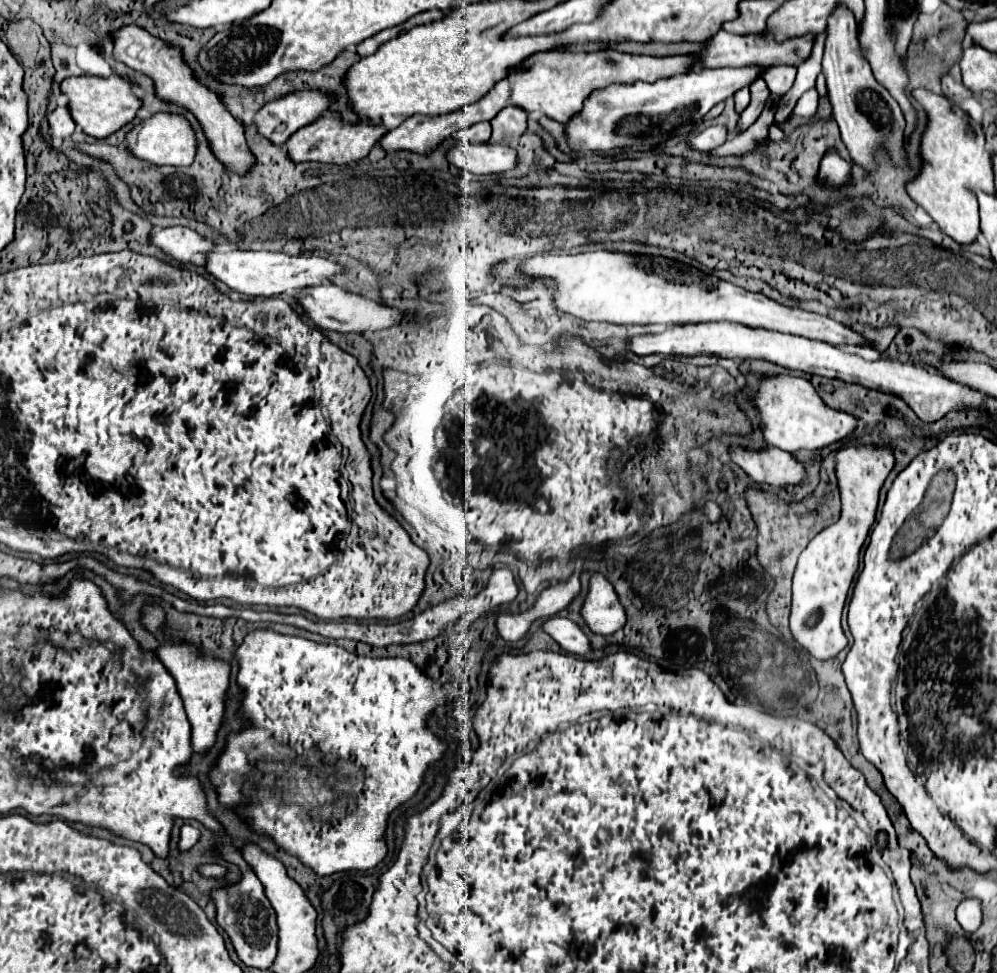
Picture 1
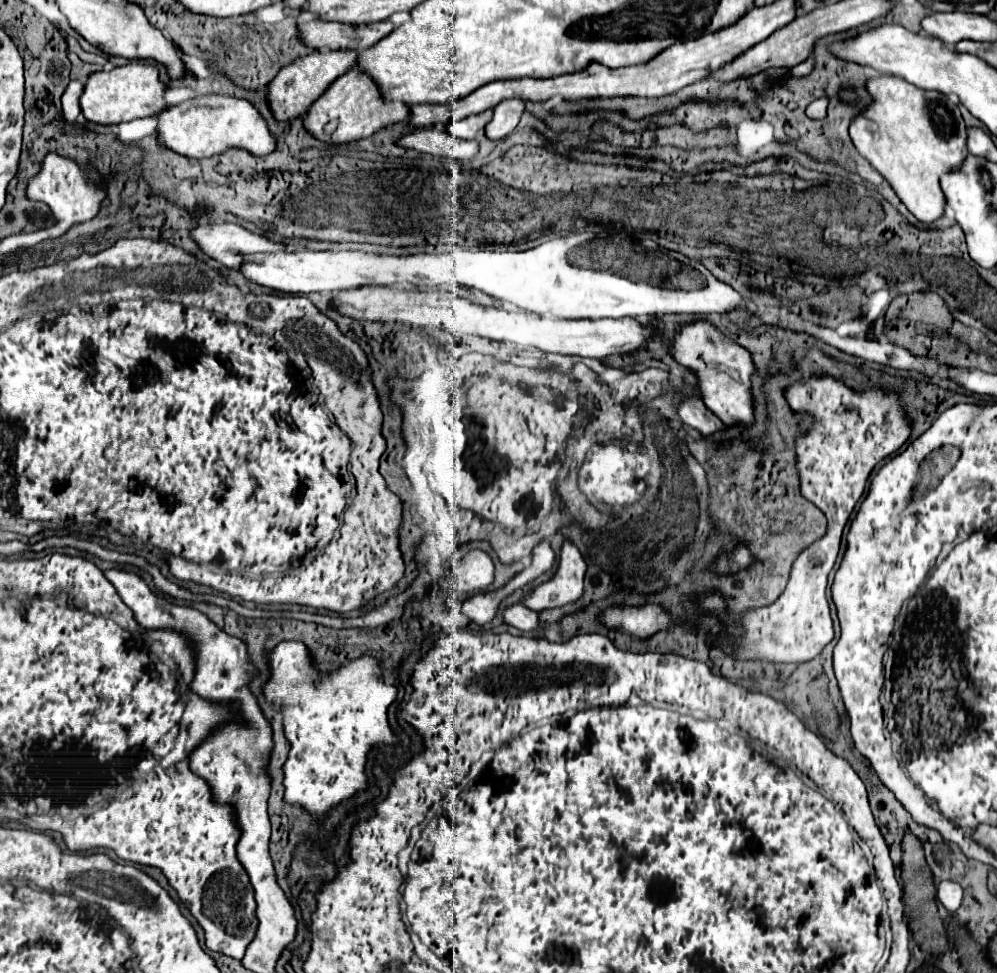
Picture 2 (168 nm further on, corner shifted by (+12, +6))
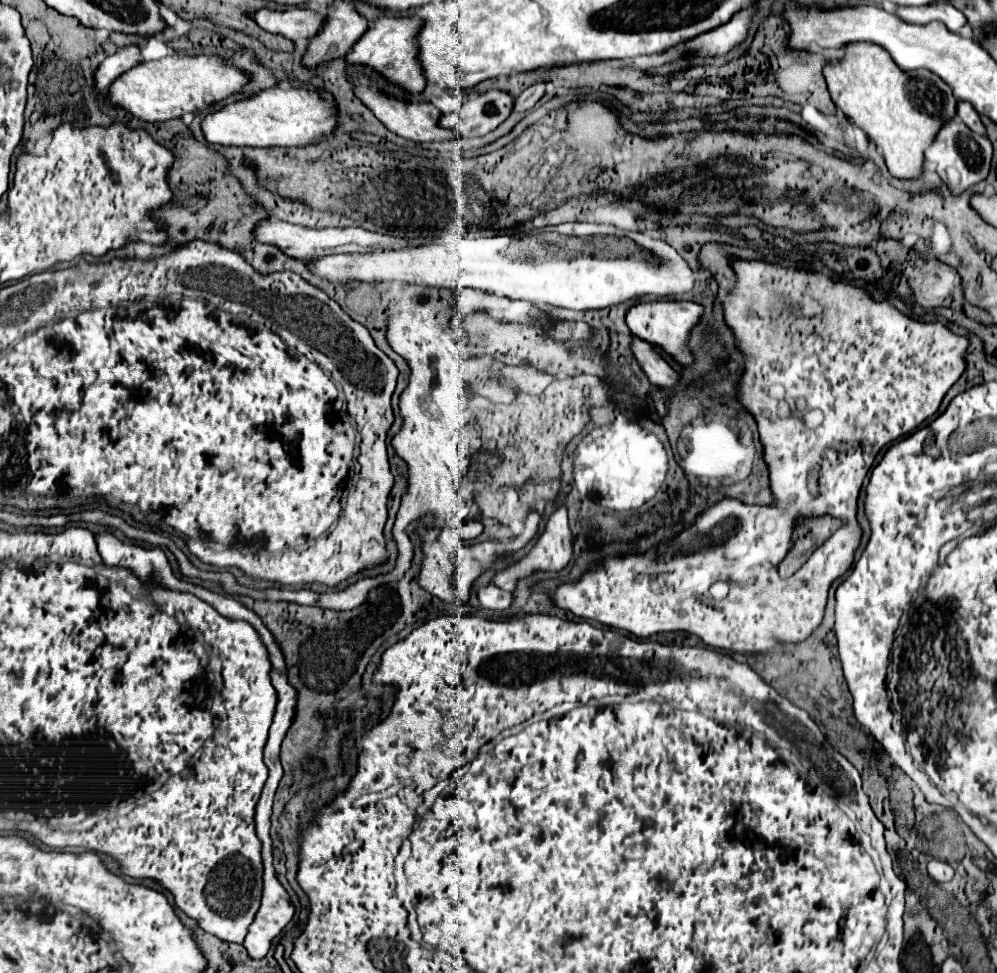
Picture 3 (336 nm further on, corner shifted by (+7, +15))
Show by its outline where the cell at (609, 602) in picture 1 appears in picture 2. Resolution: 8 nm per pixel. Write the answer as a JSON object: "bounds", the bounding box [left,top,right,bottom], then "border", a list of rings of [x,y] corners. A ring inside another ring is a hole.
{"bounds":[520,541,586,611],"border":[[[564,541],[558,555],[558,567],[554,577],[524,593],[520,603],[526,605],[528,609],[540,611],[576,601],[584,593],[584,573],[586,563],[580,551],[574,547],[574,543]]]}

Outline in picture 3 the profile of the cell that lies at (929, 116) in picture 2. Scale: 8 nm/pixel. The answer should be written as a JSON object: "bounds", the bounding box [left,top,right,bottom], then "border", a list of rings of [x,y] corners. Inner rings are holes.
{"bounds":[825,44,957,180],"border":[[[849,44],[845,58],[825,68],[825,78],[835,106],[875,142],[889,174],[899,180],[921,178],[925,148],[933,144],[941,124],[957,116],[951,88],[929,70],[905,72],[897,68],[889,52],[877,44]]]}

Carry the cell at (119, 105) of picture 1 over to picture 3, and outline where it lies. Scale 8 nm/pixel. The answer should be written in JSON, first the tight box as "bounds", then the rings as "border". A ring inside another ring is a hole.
{"bounds":[107,56,247,122],"border":[[[165,56],[161,60],[149,60],[133,66],[129,72],[123,72],[107,90],[107,102],[131,112],[135,118],[145,122],[165,122],[171,118],[179,118],[185,112],[195,112],[197,108],[205,110],[209,104],[219,102],[231,94],[235,94],[247,82],[245,74],[237,68],[225,66],[223,58],[215,56]]]}

